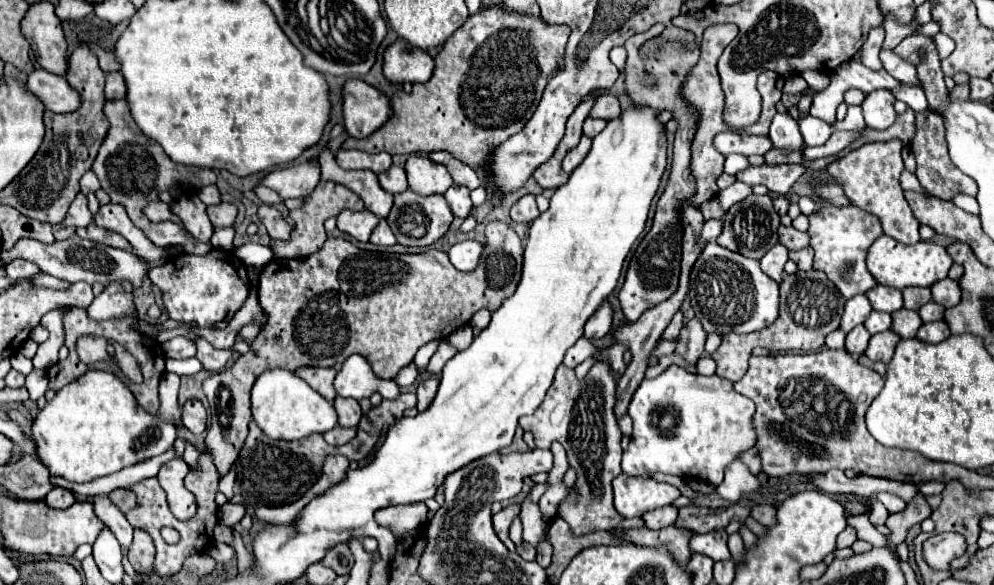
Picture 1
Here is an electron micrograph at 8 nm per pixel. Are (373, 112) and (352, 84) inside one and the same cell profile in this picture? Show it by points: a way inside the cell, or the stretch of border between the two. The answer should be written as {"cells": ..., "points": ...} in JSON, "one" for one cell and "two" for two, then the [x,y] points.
{"cells":"one","points":[[362,98]]}

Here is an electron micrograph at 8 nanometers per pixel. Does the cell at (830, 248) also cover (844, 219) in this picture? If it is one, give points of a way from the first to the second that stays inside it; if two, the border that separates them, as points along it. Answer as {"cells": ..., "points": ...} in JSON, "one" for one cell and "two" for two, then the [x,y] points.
{"cells":"one","points":[[836,233]]}

